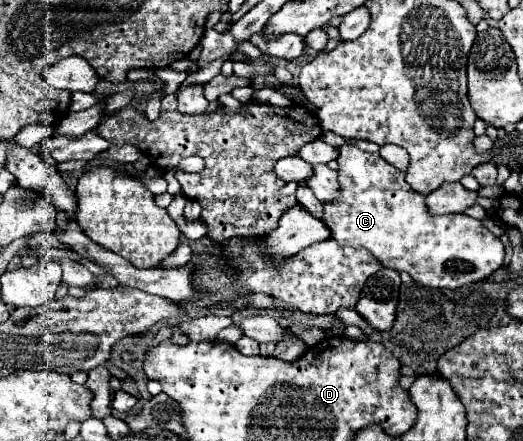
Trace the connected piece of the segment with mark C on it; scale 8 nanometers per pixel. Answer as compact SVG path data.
M344 145L340 147L338 165L340 199L336 203L324 203L324 225L330 229L332 239L336 239L340 245L364 247L384 267L398 273L406 271L416 283L436 289L458 289L462 285L482 281L504 265L504 245L482 225L482 221L462 213L440 217L430 215L426 211L424 195L412 191L404 179L404 173L386 163L378 153L366 153L354 145Z

